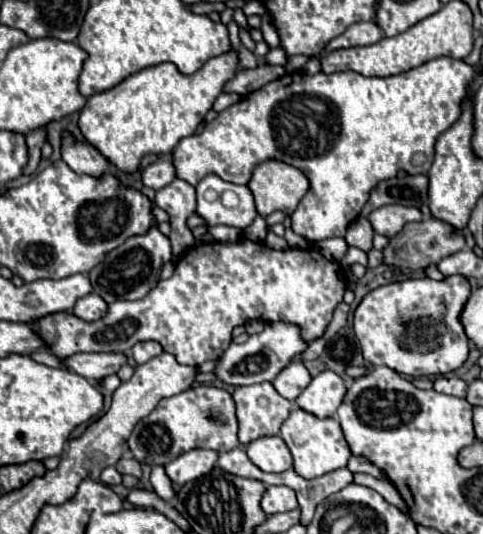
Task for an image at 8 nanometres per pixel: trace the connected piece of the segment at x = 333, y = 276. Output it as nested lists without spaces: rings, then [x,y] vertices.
[[[249,239],[237,243],[201,243],[177,261],[175,273],[169,279],[161,279],[157,287],[139,301],[109,303],[105,317],[97,321],[83,321],[69,311],[59,311],[29,323],[29,327],[45,341],[47,351],[59,359],[67,359],[81,351],[129,353],[137,341],[159,341],[163,351],[175,353],[179,363],[201,365],[221,357],[231,343],[231,331],[249,319],[291,321],[303,325],[303,337],[307,337],[307,341],[319,339],[331,321],[333,309],[343,301],[345,285],[347,281],[341,265],[327,261],[315,247],[275,251]]]

